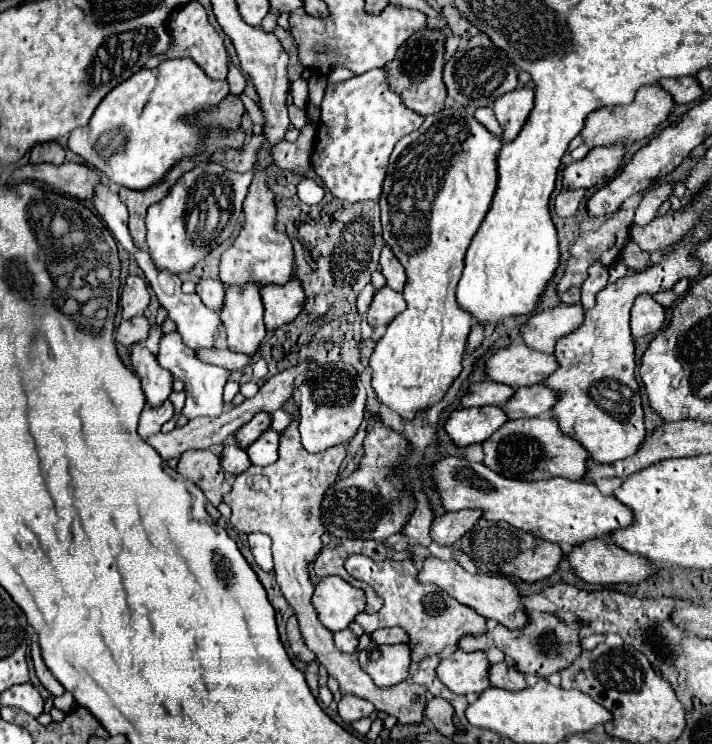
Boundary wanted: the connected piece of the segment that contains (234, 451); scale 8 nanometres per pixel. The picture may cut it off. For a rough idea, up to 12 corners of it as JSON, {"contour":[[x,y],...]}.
{"contour":[[225,445],[221,467],[239,475],[249,469],[247,453],[237,445]]}

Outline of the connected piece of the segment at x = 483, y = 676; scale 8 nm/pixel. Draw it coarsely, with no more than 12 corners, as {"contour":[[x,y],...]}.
{"contour":[[457,649],[435,673],[457,695],[489,687],[483,651]]}

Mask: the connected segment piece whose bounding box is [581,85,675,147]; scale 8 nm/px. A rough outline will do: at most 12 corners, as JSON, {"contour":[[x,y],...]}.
{"contour":[[645,85],[631,105],[593,111],[581,139],[589,147],[649,137],[673,97]]}

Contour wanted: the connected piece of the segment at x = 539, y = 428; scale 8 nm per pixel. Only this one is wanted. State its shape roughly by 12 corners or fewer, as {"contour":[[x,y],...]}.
{"contour":[[515,419],[483,443],[517,481],[587,473],[589,451],[553,419]]}

